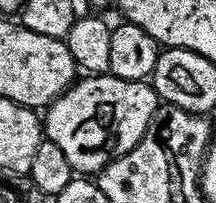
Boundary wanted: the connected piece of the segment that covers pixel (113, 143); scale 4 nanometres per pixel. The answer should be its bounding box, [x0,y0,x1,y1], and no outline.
[41,75,160,175]

